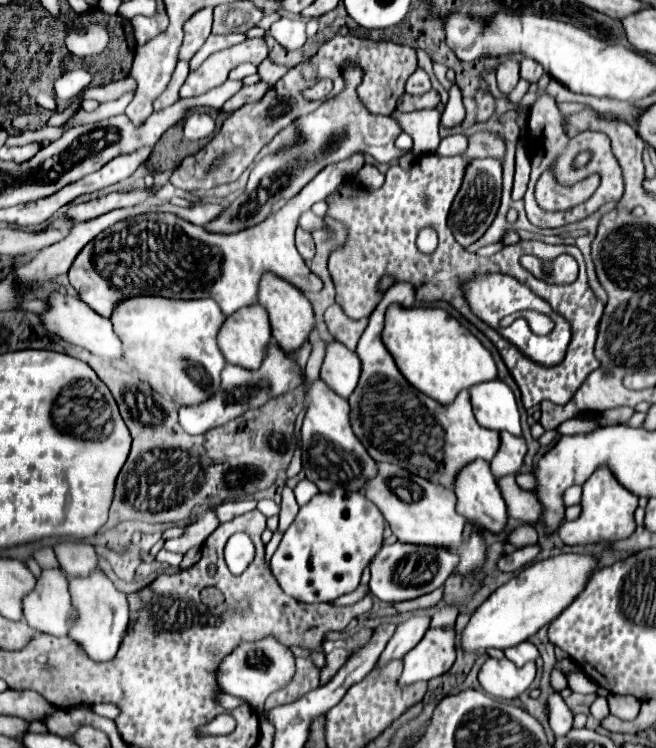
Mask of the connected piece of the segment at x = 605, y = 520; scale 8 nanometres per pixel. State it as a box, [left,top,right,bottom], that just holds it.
[558,468,638,546]

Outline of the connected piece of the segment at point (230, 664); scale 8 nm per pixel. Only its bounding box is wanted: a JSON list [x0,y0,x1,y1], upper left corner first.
[218,640,296,712]

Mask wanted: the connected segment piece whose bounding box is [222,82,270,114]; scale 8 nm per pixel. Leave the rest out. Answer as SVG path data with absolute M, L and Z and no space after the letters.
M258 82L258 84L252 84L252 86L244 86L242 90L238 90L238 92L222 106L222 112L230 114L230 112L238 110L238 108L244 106L244 104L258 102L258 100L268 92L268 88L270 88L270 86L264 84L264 82Z

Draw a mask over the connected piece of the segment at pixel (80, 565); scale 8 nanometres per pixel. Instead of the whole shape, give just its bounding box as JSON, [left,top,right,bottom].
[54,542,98,578]

